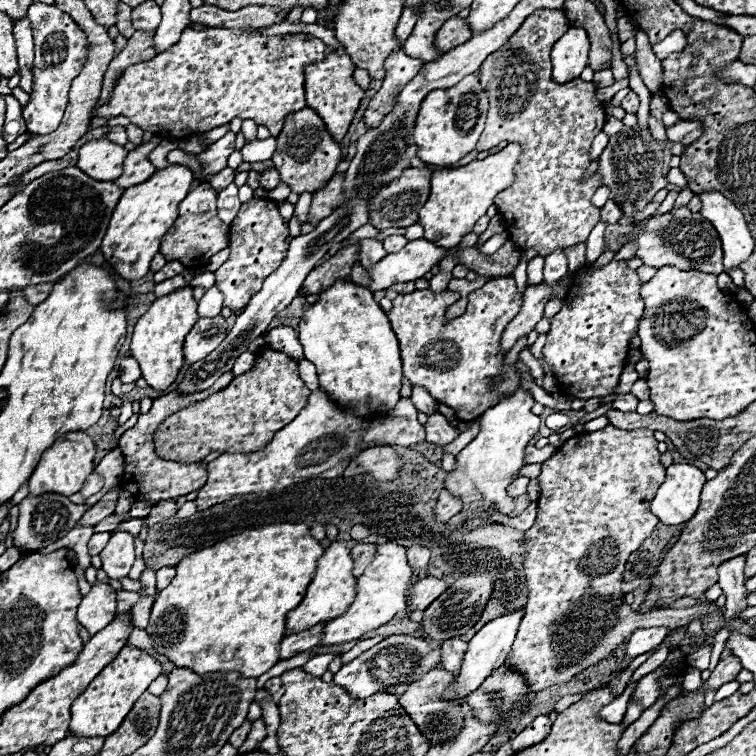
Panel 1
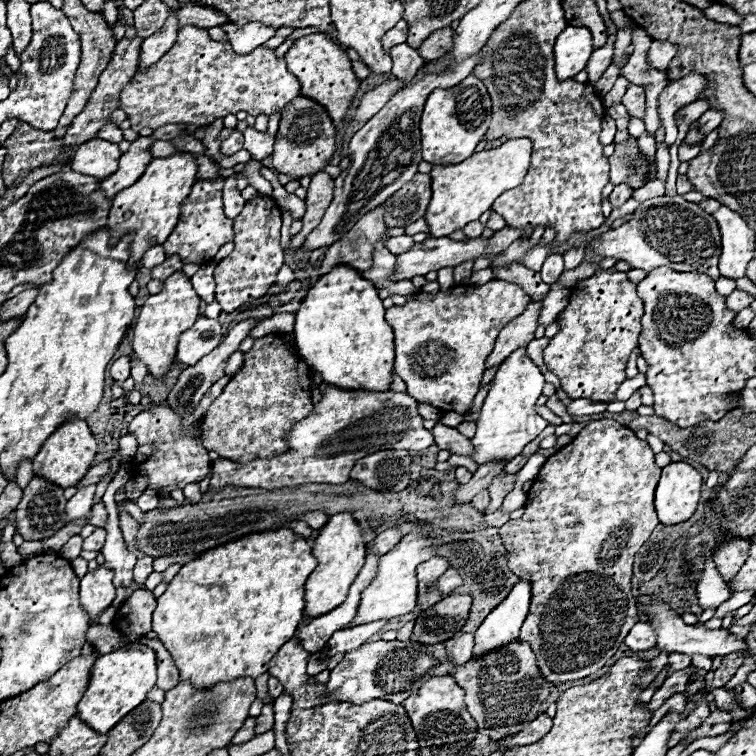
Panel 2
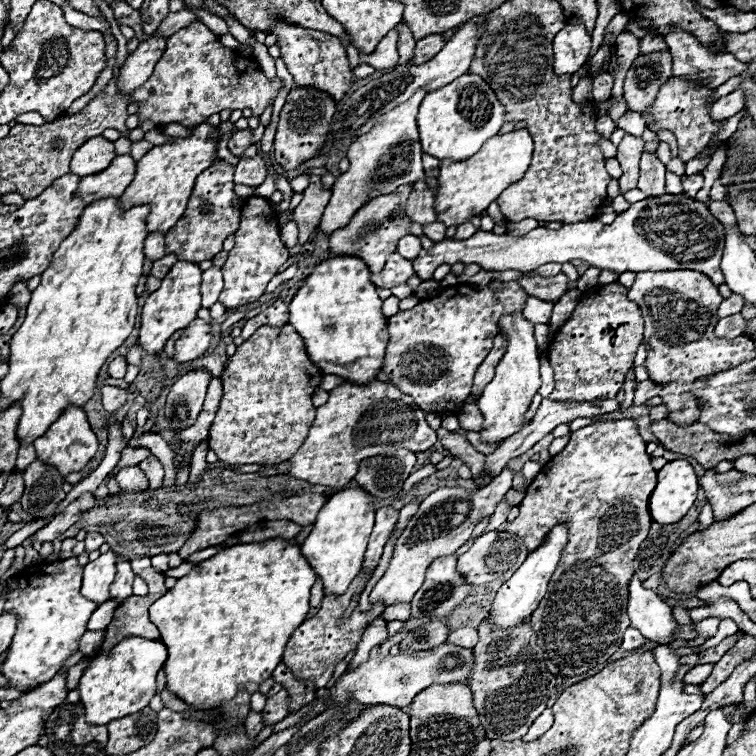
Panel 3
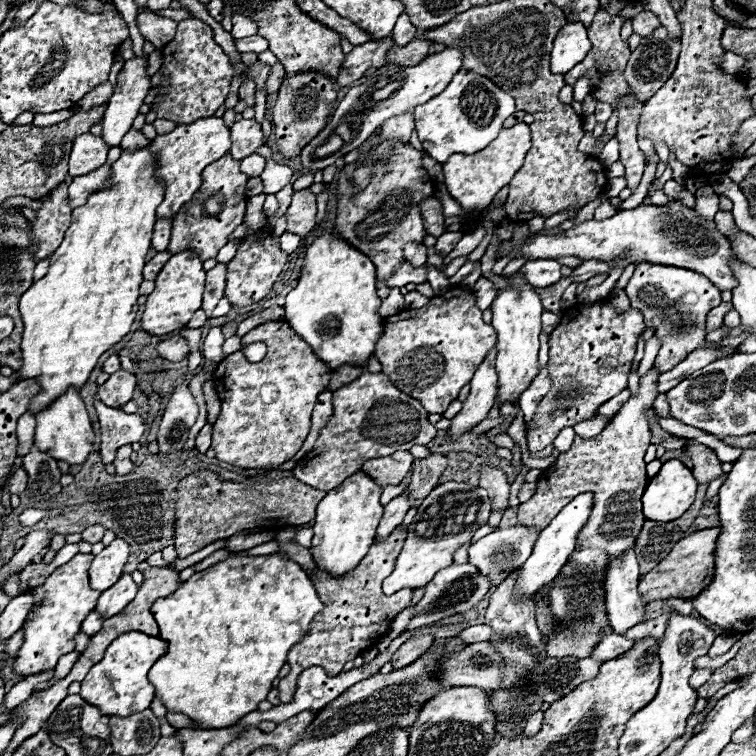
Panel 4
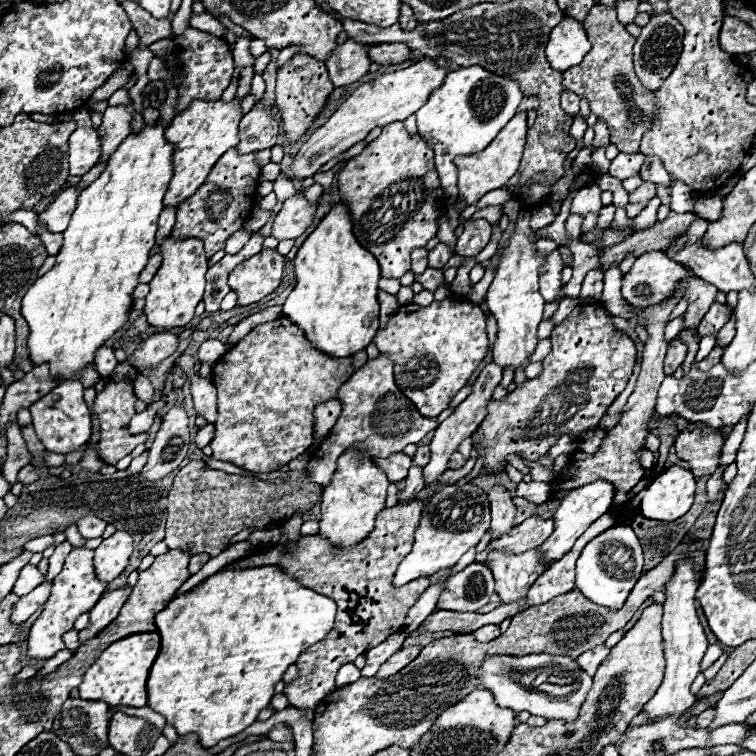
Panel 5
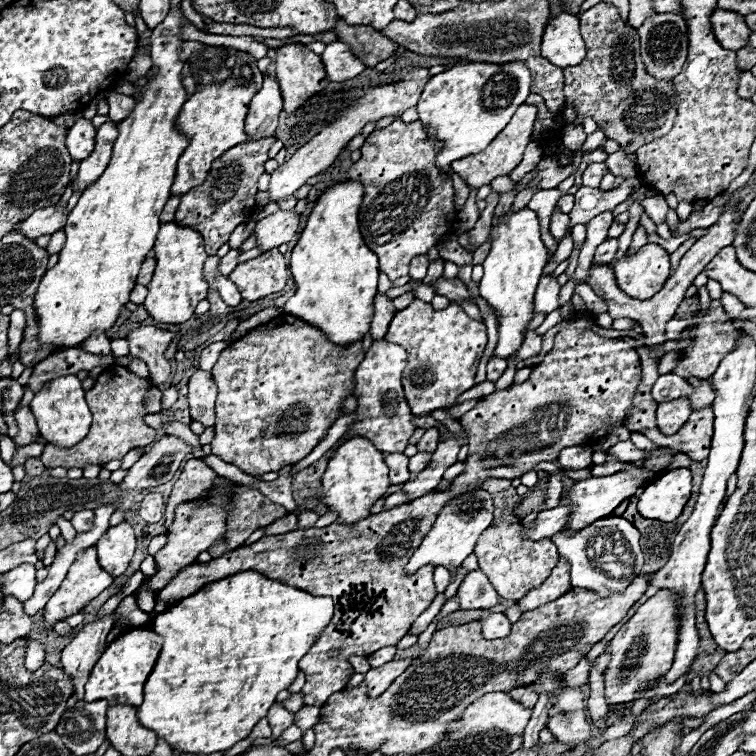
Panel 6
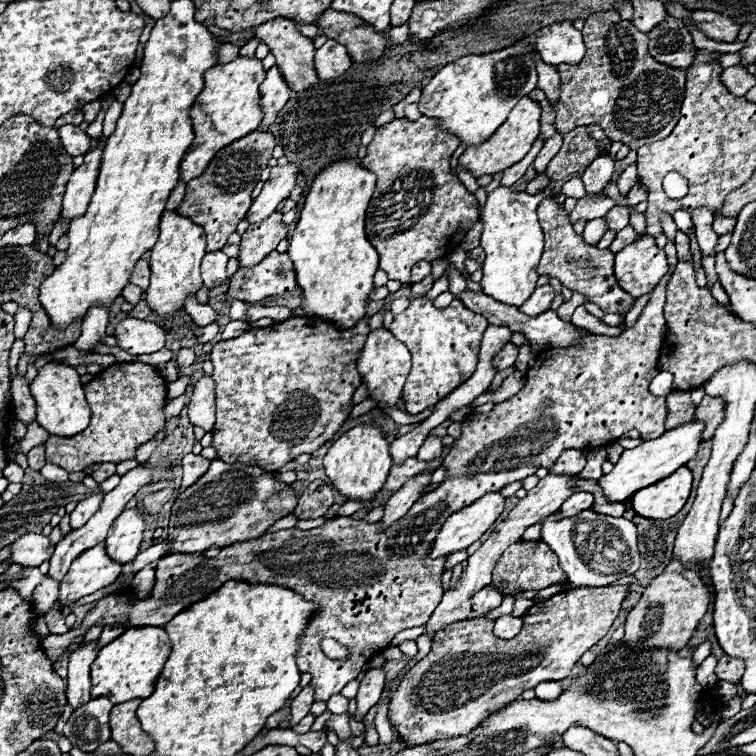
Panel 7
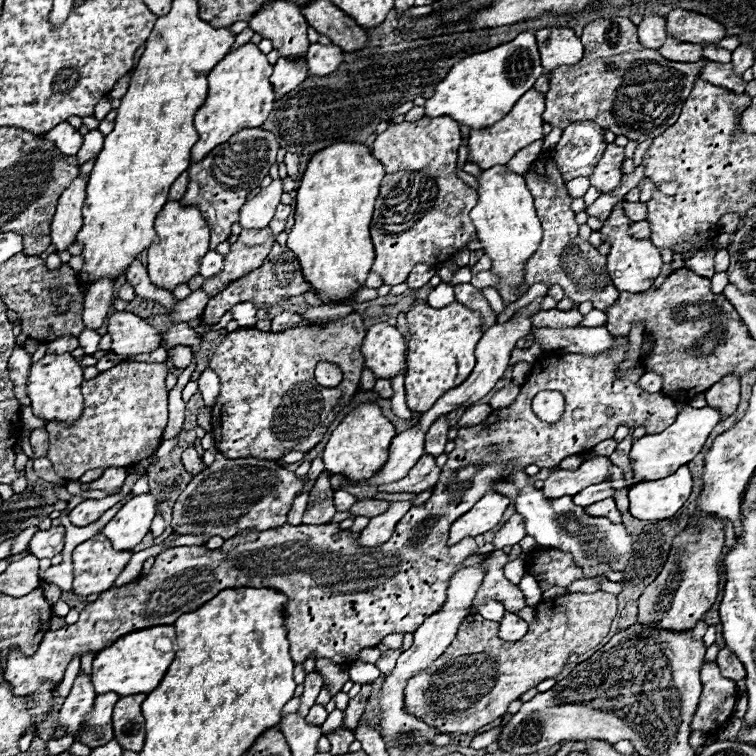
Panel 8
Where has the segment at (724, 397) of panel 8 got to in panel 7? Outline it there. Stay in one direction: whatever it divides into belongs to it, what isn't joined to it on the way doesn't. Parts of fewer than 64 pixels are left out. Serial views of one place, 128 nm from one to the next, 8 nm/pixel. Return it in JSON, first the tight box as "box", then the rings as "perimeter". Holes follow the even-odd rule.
{"box":[696,396,726,440],"perimeter":[[[704,396],[704,400],[700,402],[700,406],[696,408],[696,418],[704,420],[706,424],[706,430],[702,434],[702,440],[708,440],[714,430],[718,428],[718,424],[724,420],[724,408],[726,408],[726,402],[722,398],[710,398],[710,396]]]}

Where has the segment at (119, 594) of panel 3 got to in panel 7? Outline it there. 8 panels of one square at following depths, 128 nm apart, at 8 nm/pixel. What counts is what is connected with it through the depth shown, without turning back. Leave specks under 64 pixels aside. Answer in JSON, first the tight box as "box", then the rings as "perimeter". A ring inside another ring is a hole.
{"box":[68,642,96,708],"perimeter":[[[90,642],[88,646],[78,646],[70,654],[70,664],[68,664],[68,704],[72,708],[84,706],[92,696],[92,682],[90,682],[90,662],[96,658],[96,642]]]}

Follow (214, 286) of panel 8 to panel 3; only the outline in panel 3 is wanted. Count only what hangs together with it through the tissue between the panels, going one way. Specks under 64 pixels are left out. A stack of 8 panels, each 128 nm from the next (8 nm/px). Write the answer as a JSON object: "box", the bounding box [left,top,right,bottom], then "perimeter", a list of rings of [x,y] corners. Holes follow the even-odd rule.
{"box":[290,182,330,254],"perimeter":[[[322,182],[310,184],[302,192],[302,202],[294,208],[294,214],[292,214],[292,220],[298,224],[300,236],[298,236],[298,244],[290,250],[290,254],[296,254],[300,246],[308,240],[312,230],[318,226],[328,200],[330,200],[330,190],[324,190]]]}

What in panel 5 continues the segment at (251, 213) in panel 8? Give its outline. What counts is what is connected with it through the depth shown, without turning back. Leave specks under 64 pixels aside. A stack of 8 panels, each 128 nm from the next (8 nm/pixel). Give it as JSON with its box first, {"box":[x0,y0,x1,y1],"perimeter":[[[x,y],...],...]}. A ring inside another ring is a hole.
{"box":[286,58,448,182],"perimeter":[[[422,58],[420,62],[398,70],[398,72],[390,72],[390,74],[382,74],[372,82],[362,84],[332,116],[330,120],[320,126],[300,148],[300,152],[294,156],[294,162],[290,164],[290,172],[286,172],[286,176],[294,182],[294,180],[304,180],[314,176],[328,160],[332,160],[334,156],[346,152],[348,148],[352,148],[356,142],[364,140],[366,134],[376,128],[376,126],[386,126],[388,122],[402,122],[406,120],[410,114],[414,114],[426,100],[428,94],[432,94],[432,90],[436,90],[436,86],[440,86],[440,82],[444,80],[444,74],[448,74],[448,66],[438,68],[436,62],[432,58]]]}

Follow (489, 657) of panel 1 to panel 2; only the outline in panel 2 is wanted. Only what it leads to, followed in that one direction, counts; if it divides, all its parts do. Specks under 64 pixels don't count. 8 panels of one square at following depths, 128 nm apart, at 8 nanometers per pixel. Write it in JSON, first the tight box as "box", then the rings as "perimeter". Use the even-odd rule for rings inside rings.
{"box":[474,578,532,656],"perimeter":[[[520,578],[510,594],[486,616],[486,620],[476,630],[476,646],[474,656],[480,656],[488,650],[496,650],[496,646],[504,646],[504,642],[512,642],[518,638],[520,626],[526,620],[528,608],[532,600],[532,582],[528,578]]]}

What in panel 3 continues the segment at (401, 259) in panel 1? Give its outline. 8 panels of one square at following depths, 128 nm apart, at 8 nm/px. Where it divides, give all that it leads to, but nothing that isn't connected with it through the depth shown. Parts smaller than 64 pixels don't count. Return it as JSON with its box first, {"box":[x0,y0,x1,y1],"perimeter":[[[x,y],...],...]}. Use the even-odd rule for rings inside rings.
{"box":[414,196,724,286],"perimeter":[[[654,196],[632,204],[620,212],[612,224],[598,220],[564,224],[560,230],[534,228],[526,236],[496,236],[492,232],[476,232],[468,240],[442,240],[430,252],[422,250],[414,260],[414,270],[422,280],[430,280],[440,264],[480,264],[484,270],[520,270],[528,272],[548,262],[584,260],[600,270],[622,274],[626,270],[698,270],[716,286],[724,284],[720,270],[724,250],[724,228],[710,214],[708,206],[686,196]]]}

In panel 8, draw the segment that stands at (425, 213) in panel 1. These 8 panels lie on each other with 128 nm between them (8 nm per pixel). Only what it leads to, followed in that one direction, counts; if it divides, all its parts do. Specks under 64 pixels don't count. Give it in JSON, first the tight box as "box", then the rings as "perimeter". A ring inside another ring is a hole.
{"box":[468,88,544,170],"perimeter":[[[534,88],[528,90],[518,102],[516,106],[496,124],[482,128],[482,130],[470,130],[470,138],[468,138],[468,162],[476,162],[482,170],[492,168],[496,164],[506,164],[518,150],[526,148],[528,144],[542,140],[542,112],[544,112],[544,94],[536,92]]]}

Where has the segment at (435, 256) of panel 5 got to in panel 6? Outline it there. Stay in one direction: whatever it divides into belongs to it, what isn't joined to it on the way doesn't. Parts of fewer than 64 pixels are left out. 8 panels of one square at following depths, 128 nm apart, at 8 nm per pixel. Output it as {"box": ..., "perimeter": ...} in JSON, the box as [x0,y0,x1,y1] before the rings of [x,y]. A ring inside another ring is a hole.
{"box":[422,260,444,286],"perimeter":[[[436,260],[436,262],[432,262],[432,264],[430,264],[430,268],[428,268],[426,278],[422,280],[422,284],[432,286],[432,284],[442,276],[442,270],[444,270],[444,260]]]}

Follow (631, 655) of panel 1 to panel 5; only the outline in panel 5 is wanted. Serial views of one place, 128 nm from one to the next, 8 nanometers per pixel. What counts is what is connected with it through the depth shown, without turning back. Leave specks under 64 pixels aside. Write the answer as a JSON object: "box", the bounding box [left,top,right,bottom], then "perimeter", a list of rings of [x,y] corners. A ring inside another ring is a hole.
{"box":[578,644,610,676],"perimeter":[[[604,644],[594,646],[592,650],[588,650],[588,652],[580,654],[578,664],[580,664],[580,668],[582,668],[582,670],[586,670],[590,676],[594,676],[594,672],[598,670],[600,662],[602,662],[602,660],[608,656],[608,652],[610,652],[610,648],[606,648]]]}

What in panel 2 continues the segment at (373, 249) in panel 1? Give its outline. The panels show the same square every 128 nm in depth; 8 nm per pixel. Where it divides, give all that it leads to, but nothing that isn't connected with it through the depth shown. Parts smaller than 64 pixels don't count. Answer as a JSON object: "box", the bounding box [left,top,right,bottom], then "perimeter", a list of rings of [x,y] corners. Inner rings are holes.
{"box":[362,246,396,282],"perimeter":[[[376,246],[372,270],[364,270],[362,276],[372,282],[384,282],[384,280],[390,282],[394,276],[394,268],[396,268],[396,256],[390,254],[384,246]]]}

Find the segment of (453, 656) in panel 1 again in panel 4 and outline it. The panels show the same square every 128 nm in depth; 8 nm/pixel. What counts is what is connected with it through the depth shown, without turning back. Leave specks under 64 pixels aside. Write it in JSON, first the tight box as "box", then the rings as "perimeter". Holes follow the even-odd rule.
{"box":[456,624,492,644],"perimeter":[[[476,624],[476,626],[470,626],[456,634],[456,638],[464,638],[464,642],[468,642],[468,644],[486,642],[486,640],[490,640],[490,636],[492,636],[492,628],[486,624]]]}

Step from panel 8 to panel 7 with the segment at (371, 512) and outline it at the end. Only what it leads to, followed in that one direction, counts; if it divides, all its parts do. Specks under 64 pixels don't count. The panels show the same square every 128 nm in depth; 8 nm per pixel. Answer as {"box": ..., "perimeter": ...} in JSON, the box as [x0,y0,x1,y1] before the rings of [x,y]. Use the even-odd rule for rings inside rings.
{"box":[336,500,372,516],"perimeter":[[[346,500],[344,506],[336,512],[336,516],[352,516],[354,512],[362,510],[362,508],[372,508],[372,502],[354,502],[354,500]]]}

